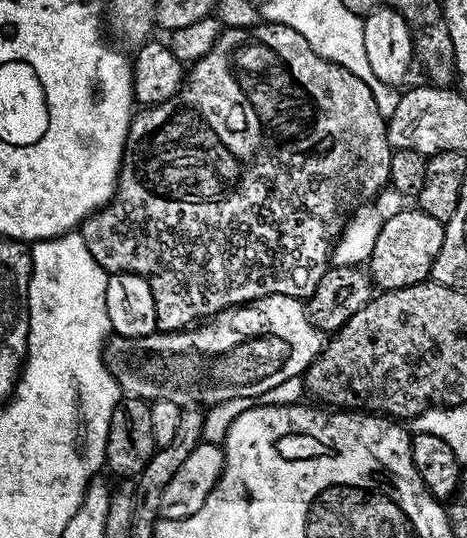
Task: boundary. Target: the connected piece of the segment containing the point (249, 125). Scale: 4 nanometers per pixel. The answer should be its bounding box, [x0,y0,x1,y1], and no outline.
[78,21,394,331]

